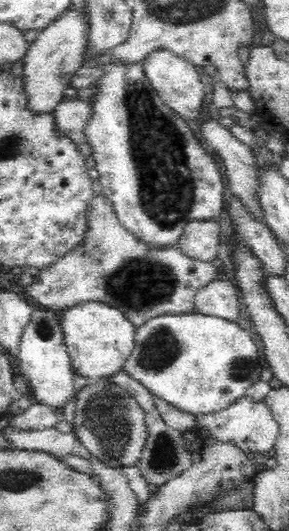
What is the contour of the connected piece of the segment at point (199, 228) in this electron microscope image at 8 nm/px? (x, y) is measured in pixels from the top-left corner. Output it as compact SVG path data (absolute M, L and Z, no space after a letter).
M218 219L189 222L184 227L177 245L185 255L188 255L188 258L203 262L217 262L217 252L220 246Z

